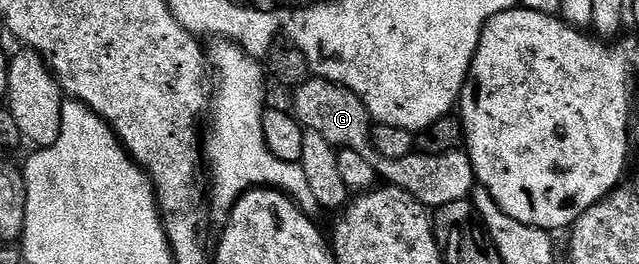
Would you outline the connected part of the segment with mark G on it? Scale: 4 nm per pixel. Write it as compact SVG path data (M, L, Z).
M318 76L308 77L306 82L300 86L294 87L295 107L293 113L299 119L304 130L312 130L325 136L325 140L329 140L329 144L339 150L352 150L361 156L365 156L365 160L369 160L369 164L373 164L376 175L386 185L397 186L402 190L409 192L418 202L428 208L438 208L445 204L453 204L454 202L464 201L475 189L477 183L475 181L475 173L473 172L473 164L471 158L462 149L453 152L445 152L444 154L421 154L412 152L409 156L405 156L401 160L389 160L385 156L381 156L381 152L377 152L371 144L371 131L373 129L373 119L367 110L367 103L359 95L351 90L346 90L344 86L338 86L336 82L329 82L325 78Z

